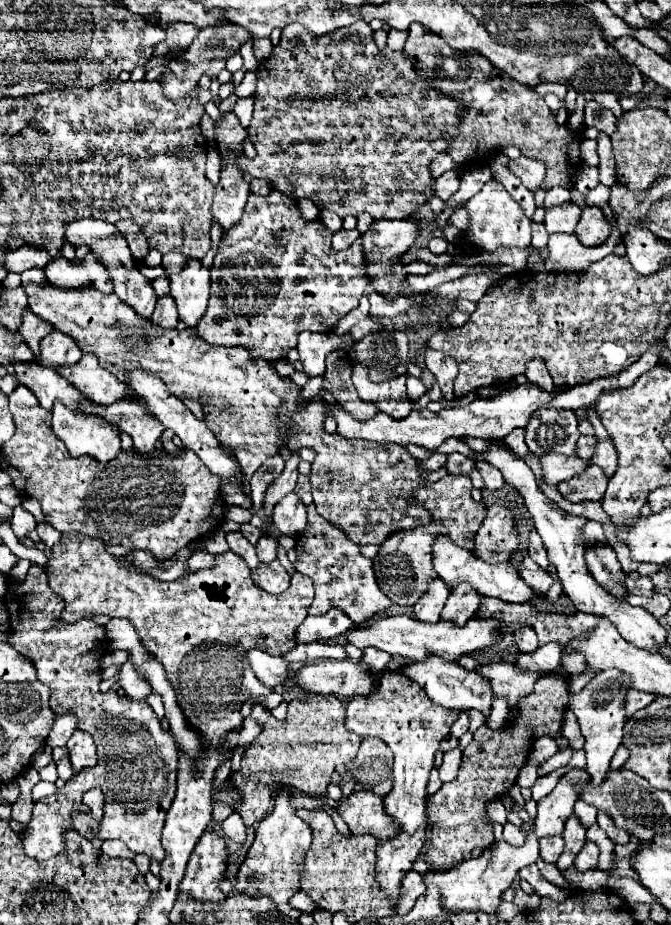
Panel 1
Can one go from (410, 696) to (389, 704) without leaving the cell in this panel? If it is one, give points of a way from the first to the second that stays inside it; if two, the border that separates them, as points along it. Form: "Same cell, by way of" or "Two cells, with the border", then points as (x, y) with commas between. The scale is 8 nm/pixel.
Same cell, by way of (403, 705)

